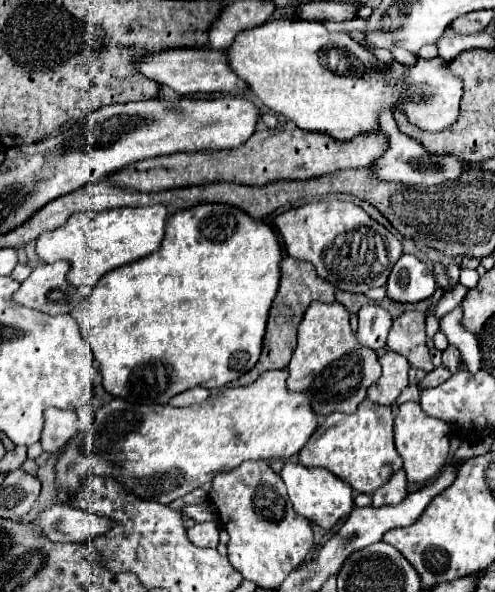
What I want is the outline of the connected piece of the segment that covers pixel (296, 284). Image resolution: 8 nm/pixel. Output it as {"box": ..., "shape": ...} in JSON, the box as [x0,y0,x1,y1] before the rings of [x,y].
{"box":[238,258,336,386],"shape":[[[284,258],[280,264],[280,286],[278,294],[272,302],[268,322],[266,322],[266,334],[264,334],[264,346],[262,346],[262,356],[256,362],[256,366],[246,372],[238,382],[242,386],[250,386],[262,372],[266,370],[282,370],[288,366],[292,352],[296,348],[296,328],[306,312],[306,308],[312,302],[336,302],[336,288],[320,278],[310,262],[304,260],[294,260],[294,258]]]}

